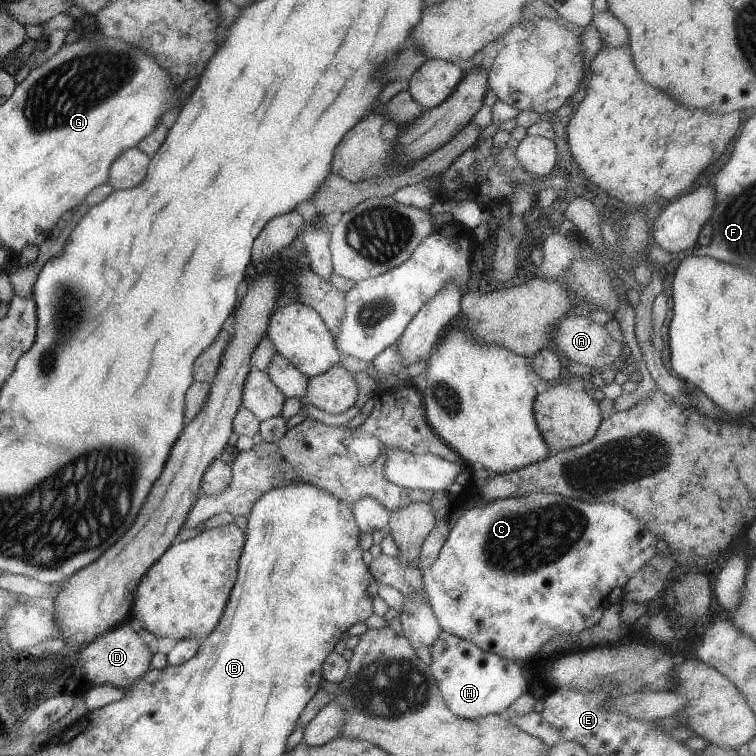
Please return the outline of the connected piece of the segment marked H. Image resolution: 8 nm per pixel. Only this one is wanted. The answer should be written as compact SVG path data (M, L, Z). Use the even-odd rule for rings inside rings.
M441 632L430 647L430 652L431 671L440 692L447 707L460 718L475 719L484 715L498 715L529 688L529 680L519 662L483 652L476 644L448 632Z

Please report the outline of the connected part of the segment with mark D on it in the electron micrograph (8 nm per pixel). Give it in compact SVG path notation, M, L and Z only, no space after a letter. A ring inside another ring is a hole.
M120 624L118 628L108 630L106 634L98 636L90 644L82 646L79 652L84 659L83 668L85 678L94 685L116 685L129 689L150 670L154 651L140 638L136 631L127 624Z

